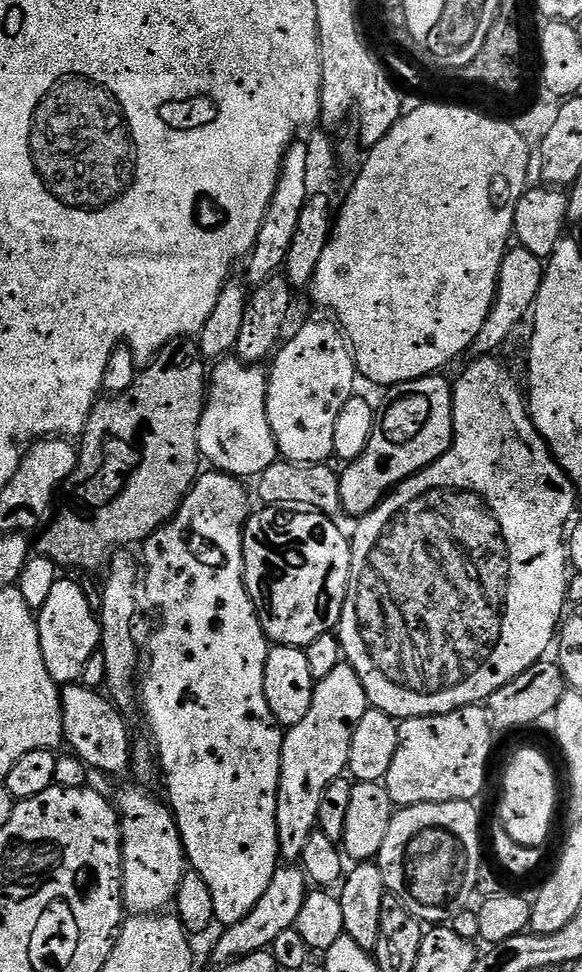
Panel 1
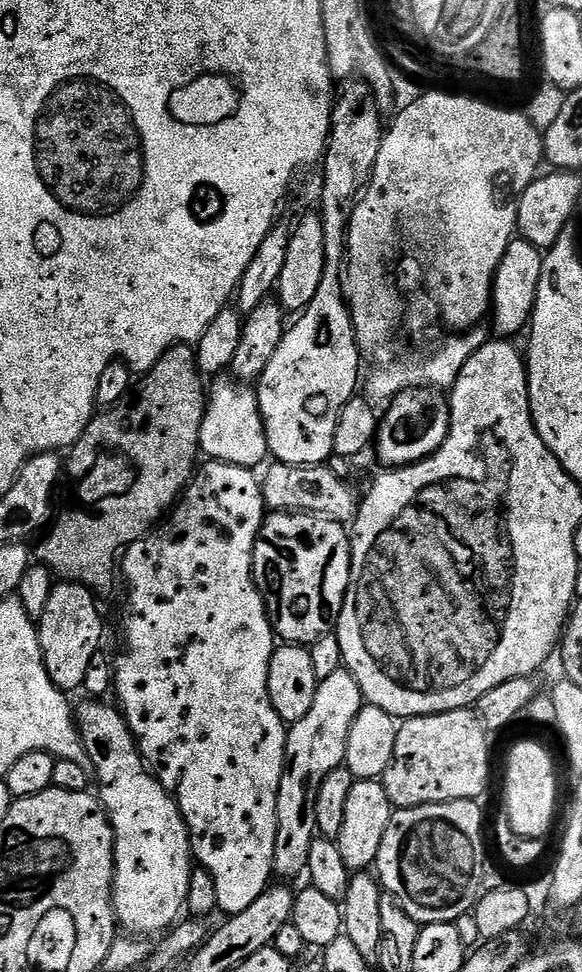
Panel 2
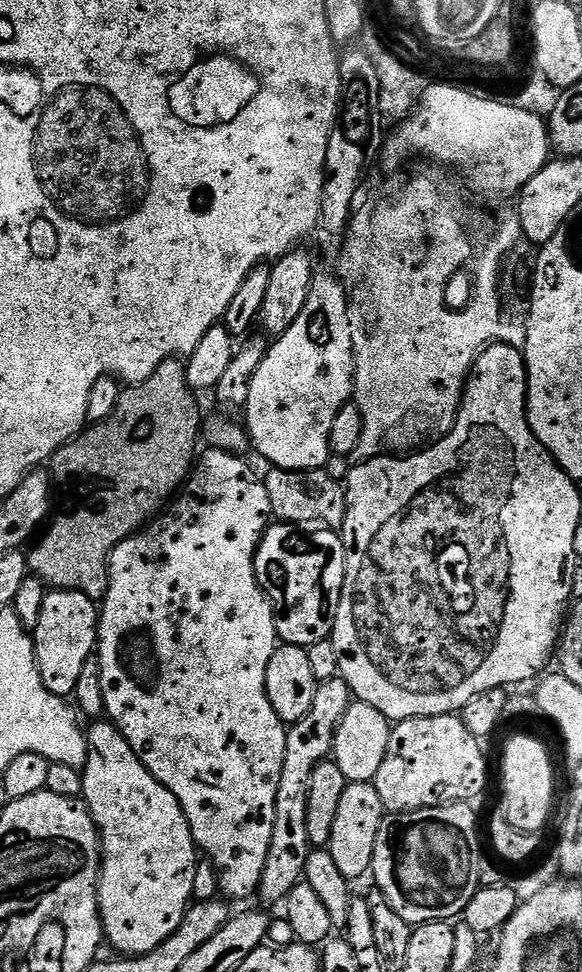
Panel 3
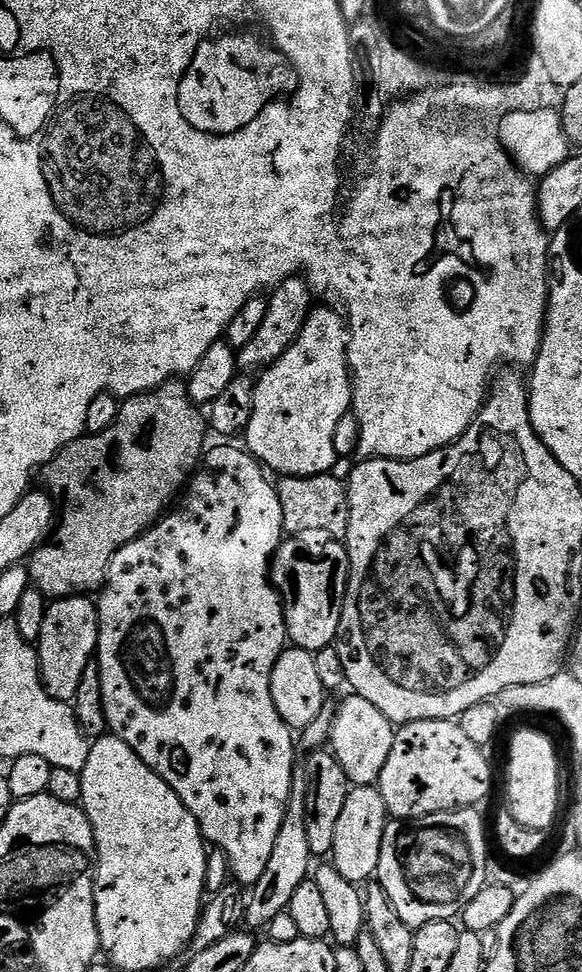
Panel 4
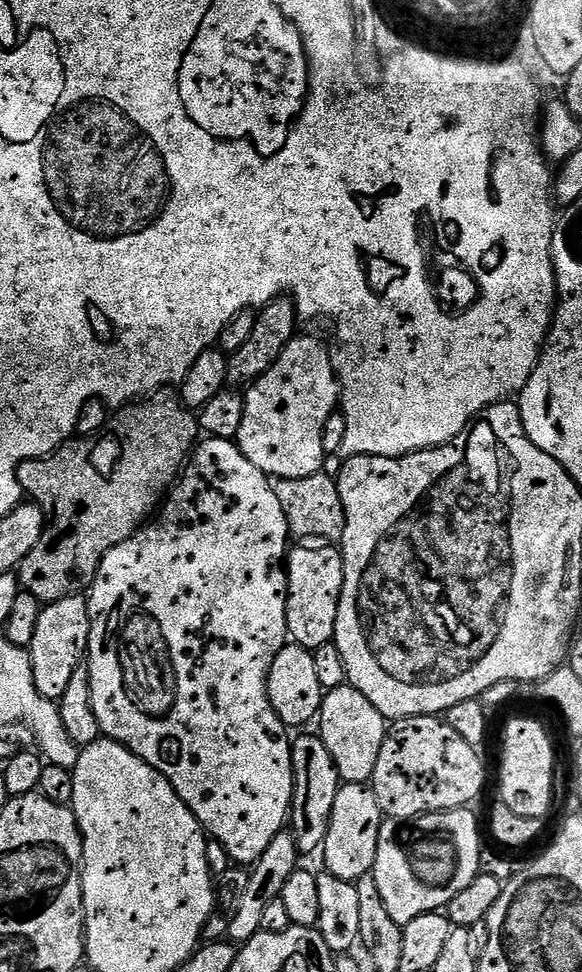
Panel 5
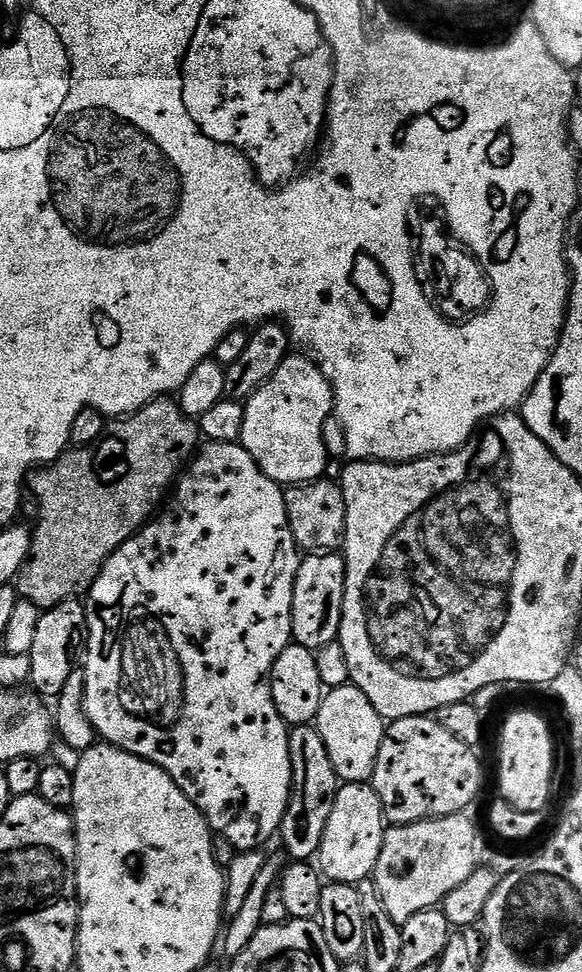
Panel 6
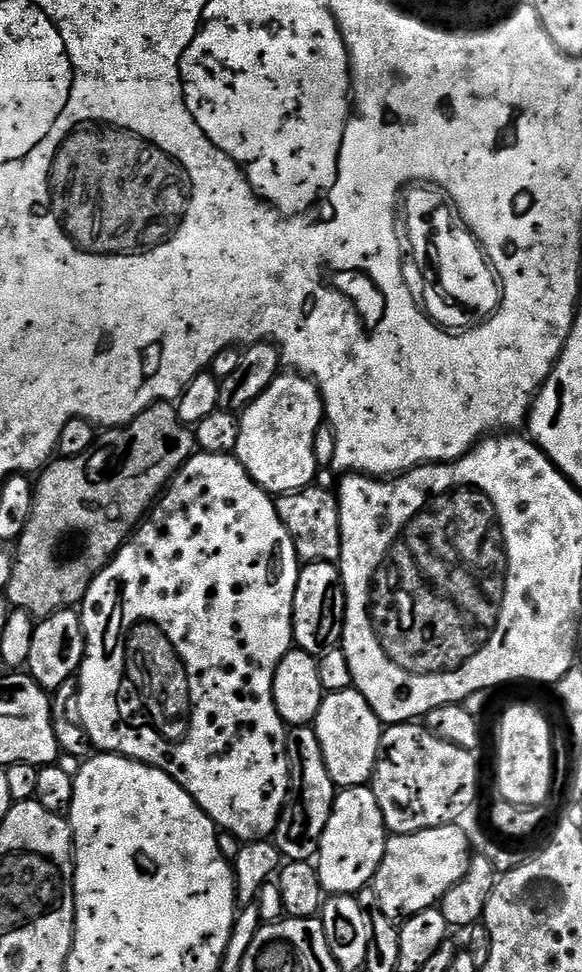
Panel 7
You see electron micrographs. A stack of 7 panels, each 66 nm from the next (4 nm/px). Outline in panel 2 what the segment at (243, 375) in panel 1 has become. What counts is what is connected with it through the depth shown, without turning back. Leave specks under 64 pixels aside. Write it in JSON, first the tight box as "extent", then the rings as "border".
{"extent":[200,378,269,470],"border":[[[216,378],[211,381],[200,431],[200,450],[205,457],[208,455],[209,461],[253,470],[259,469],[269,459],[264,423],[260,418],[256,393],[251,387],[232,378]]]}

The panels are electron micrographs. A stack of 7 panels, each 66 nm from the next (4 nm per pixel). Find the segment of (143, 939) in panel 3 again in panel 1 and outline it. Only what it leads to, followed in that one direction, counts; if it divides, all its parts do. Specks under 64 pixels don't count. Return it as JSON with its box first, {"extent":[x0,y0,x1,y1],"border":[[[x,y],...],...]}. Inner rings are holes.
{"extent":[60,683,186,916],"border":[[[83,683],[67,685],[60,693],[62,726],[69,748],[79,756],[89,769],[100,772],[128,772],[130,768],[130,743],[125,713],[117,708],[107,695],[99,696],[92,688],[83,688]],[[128,788],[118,800],[120,817],[120,849],[122,850],[122,870],[124,871],[124,907],[129,913],[138,916],[160,914],[164,908],[176,899],[177,888],[186,871],[184,843],[176,825],[176,817],[172,809],[163,799],[155,800],[147,796],[140,788]]]}

